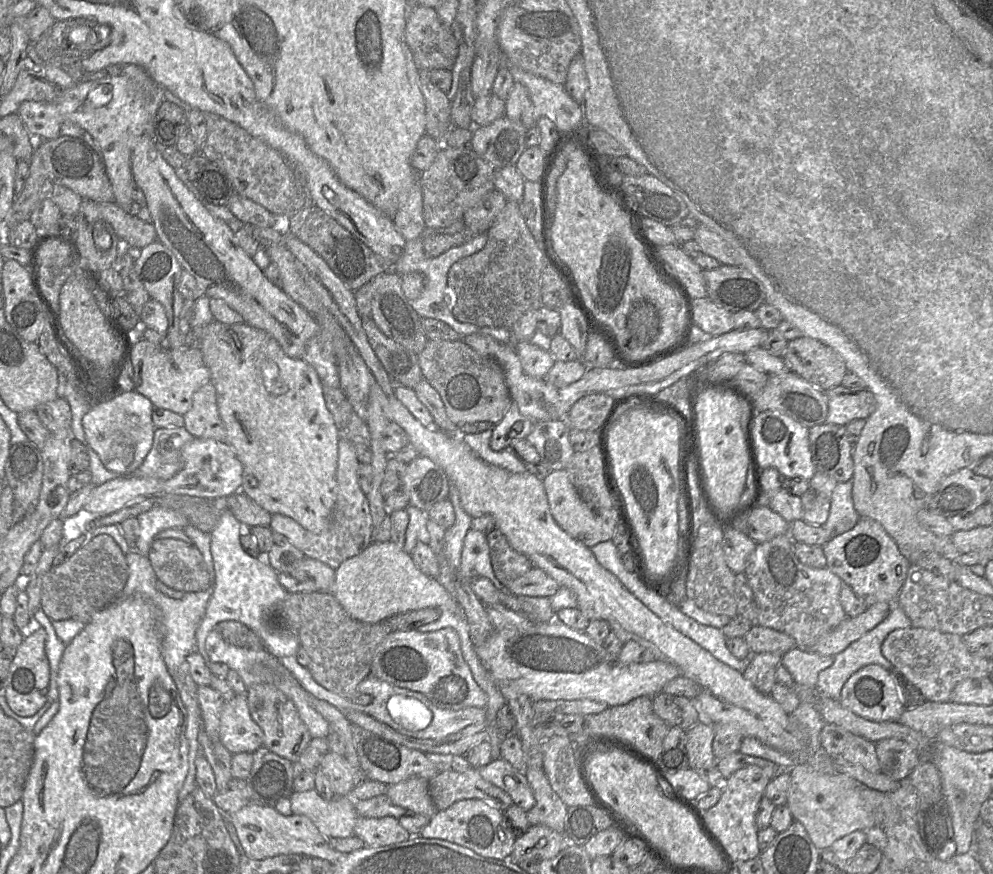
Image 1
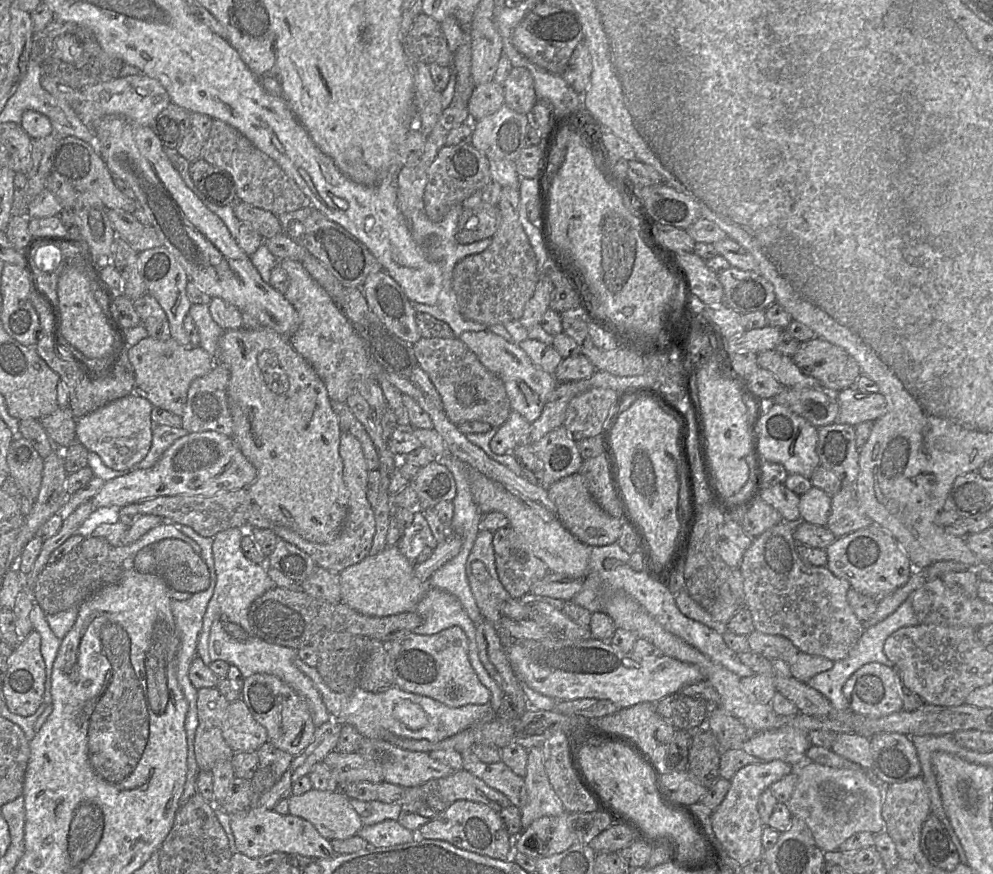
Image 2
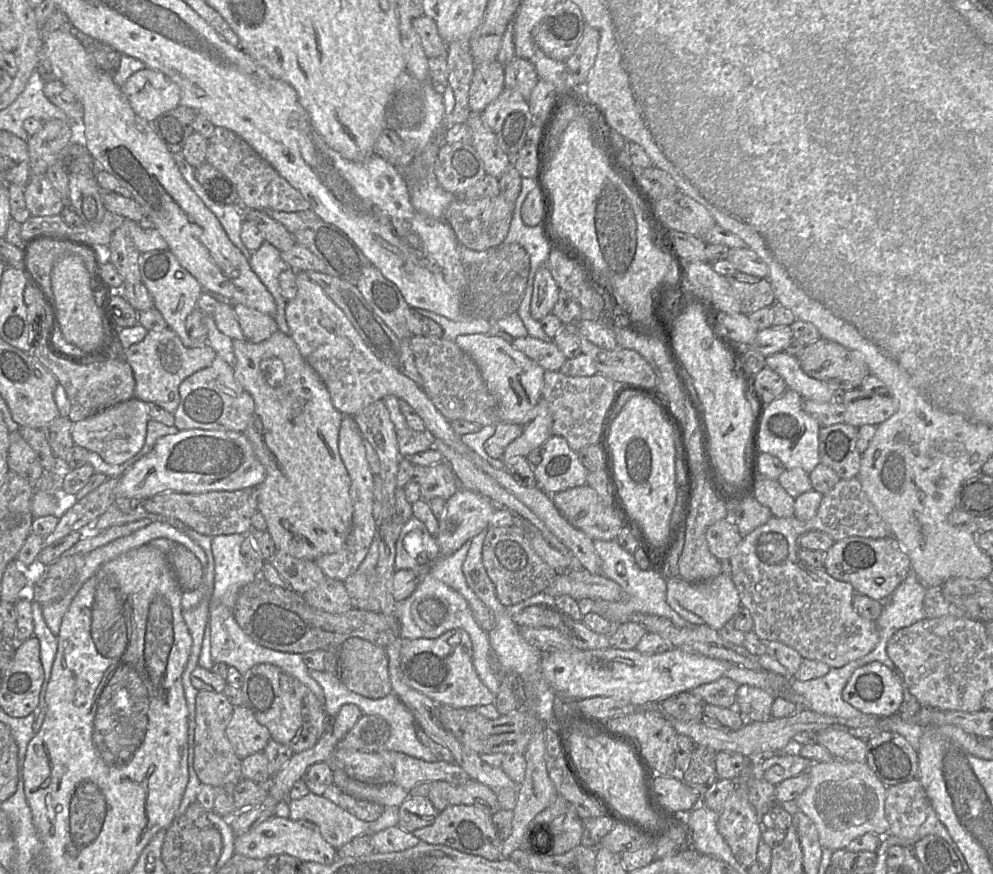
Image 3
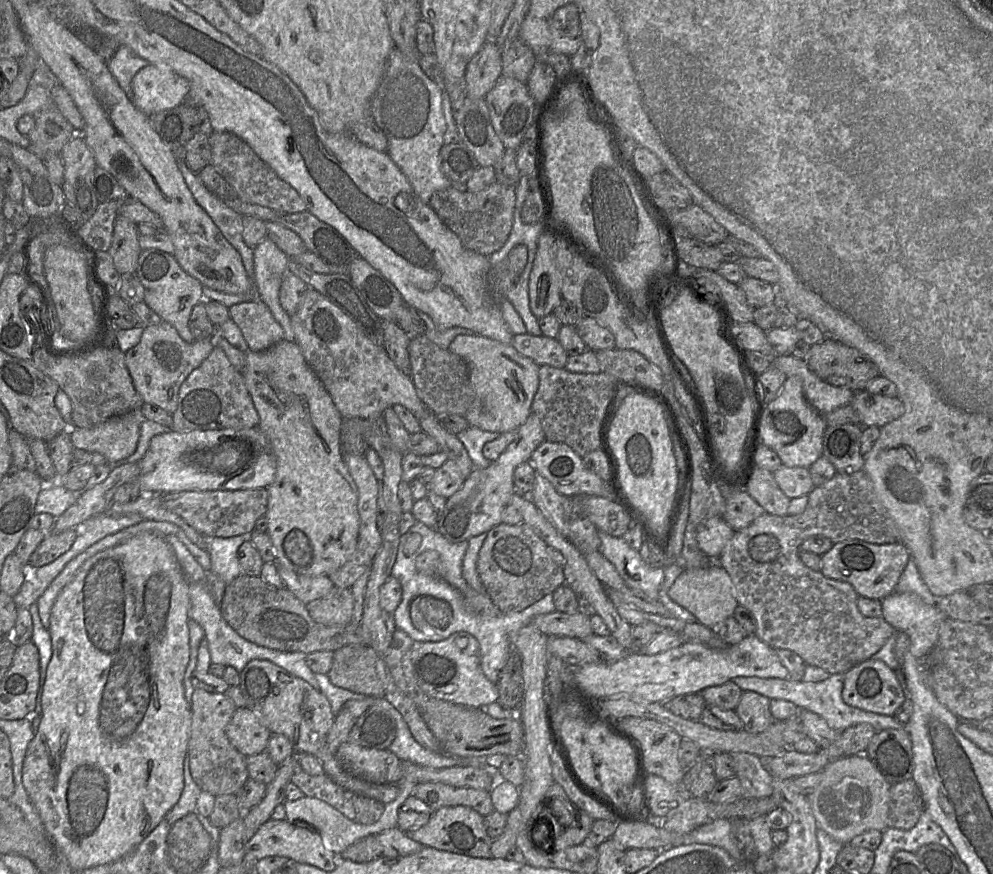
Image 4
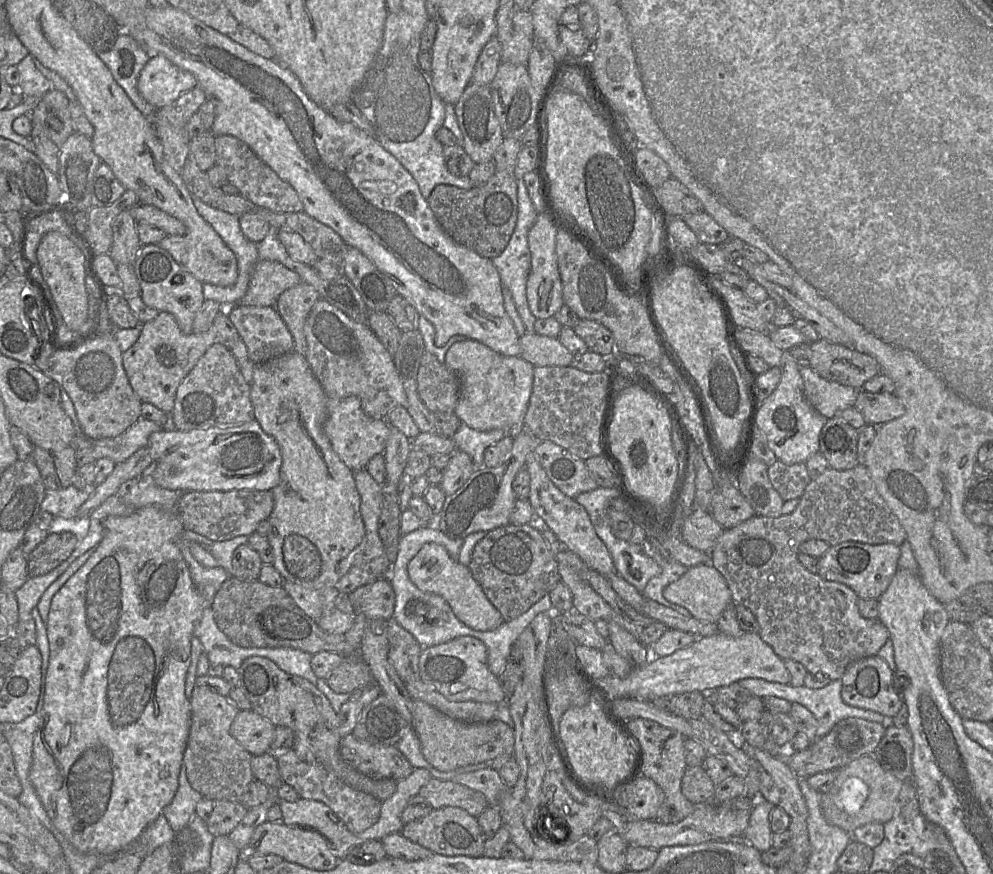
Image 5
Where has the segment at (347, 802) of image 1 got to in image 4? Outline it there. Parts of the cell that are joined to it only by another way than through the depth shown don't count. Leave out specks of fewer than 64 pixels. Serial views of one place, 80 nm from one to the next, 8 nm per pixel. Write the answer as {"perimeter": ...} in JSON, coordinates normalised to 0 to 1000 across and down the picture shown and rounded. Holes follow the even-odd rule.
{"perimeter":[[[404,894],[401,897],[402,910],[395,918],[387,920],[387,929],[384,932],[383,937],[377,943],[367,944],[358,942],[347,935],[343,929],[335,924],[330,919],[322,914],[310,911],[305,911],[304,913],[297,916],[288,915],[286,918],[288,928],[287,937],[292,942],[296,941],[297,937],[302,937],[314,945],[317,945],[321,950],[326,968],[336,977],[343,978],[343,976],[349,969],[354,967],[360,961],[372,955],[380,955],[390,949],[399,946],[402,927],[408,915],[415,910],[416,903],[419,897],[421,896]]]}

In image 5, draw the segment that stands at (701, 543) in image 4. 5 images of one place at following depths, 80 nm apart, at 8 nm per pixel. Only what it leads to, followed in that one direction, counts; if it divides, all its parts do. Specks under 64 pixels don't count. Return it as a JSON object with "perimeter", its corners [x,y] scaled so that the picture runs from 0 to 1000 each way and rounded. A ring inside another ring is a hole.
{"perimeter":[[[699,582],[687,602],[685,616],[699,627],[715,633],[728,608],[713,585]]]}

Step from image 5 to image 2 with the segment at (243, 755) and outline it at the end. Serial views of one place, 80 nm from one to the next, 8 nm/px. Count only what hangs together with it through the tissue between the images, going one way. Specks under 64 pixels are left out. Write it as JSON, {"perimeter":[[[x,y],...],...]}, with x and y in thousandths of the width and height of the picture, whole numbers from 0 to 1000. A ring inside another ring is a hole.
{"perimeter":[[[218,786],[198,791],[199,832],[195,846],[197,873],[201,882],[212,882],[225,870],[234,870],[236,860],[225,844],[225,825],[231,803]]]}

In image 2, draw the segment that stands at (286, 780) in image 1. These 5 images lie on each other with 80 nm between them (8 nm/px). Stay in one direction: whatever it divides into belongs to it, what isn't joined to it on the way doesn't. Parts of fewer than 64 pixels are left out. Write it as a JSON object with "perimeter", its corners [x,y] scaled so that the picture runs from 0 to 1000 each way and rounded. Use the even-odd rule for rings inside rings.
{"perimeter":[[[272,849],[266,850],[259,862],[259,880],[252,894],[257,912],[262,912],[282,892],[296,866],[276,855]]]}

